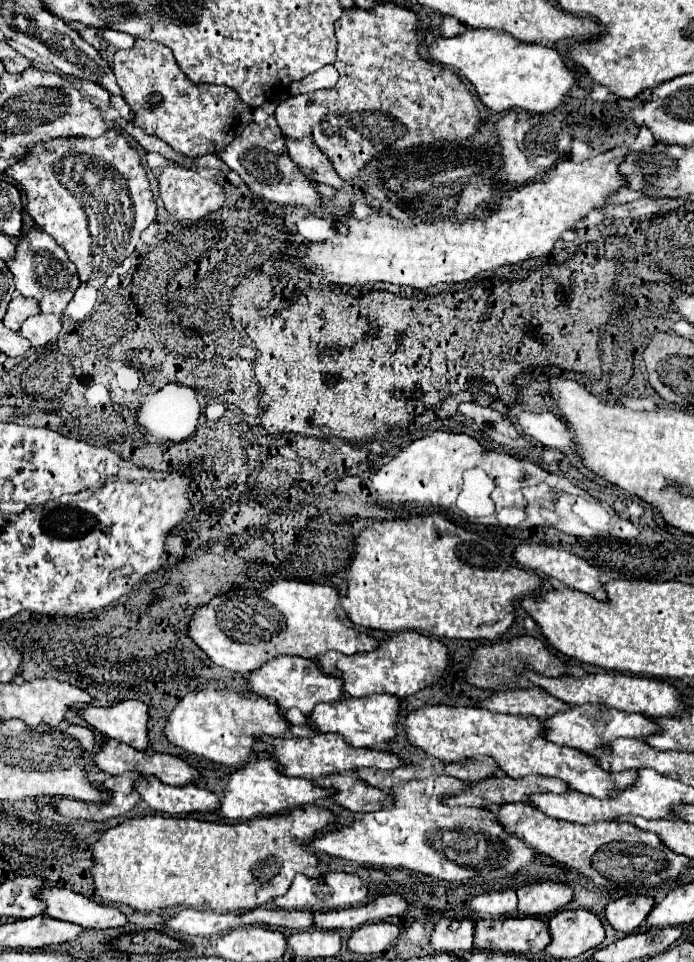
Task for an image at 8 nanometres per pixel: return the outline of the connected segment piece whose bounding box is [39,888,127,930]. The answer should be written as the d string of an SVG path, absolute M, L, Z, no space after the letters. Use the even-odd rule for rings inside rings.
M43 888L39 896L47 902L47 910L43 916L55 920L67 920L83 928L97 930L121 928L127 922L125 914L119 908L91 902L89 898L75 894L67 888Z

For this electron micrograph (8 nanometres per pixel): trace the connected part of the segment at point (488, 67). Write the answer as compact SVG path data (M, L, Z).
M465 30L453 38L435 40L429 44L429 58L465 76L475 86L483 106L495 114L509 110L523 110L529 114L551 112L563 104L563 96L577 84L575 70L563 66L557 50L523 44L513 36L503 36L503 32Z

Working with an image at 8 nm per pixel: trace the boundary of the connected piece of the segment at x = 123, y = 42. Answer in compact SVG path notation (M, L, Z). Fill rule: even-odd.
M111 29L99 30L99 32L113 46L119 46L119 48L131 48L131 46L135 46L135 38L131 38L127 34L111 32Z

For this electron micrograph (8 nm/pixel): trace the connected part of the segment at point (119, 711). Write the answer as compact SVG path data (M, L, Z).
M121 700L111 706L89 706L77 714L103 736L121 740L137 750L147 750L147 706L139 700Z

